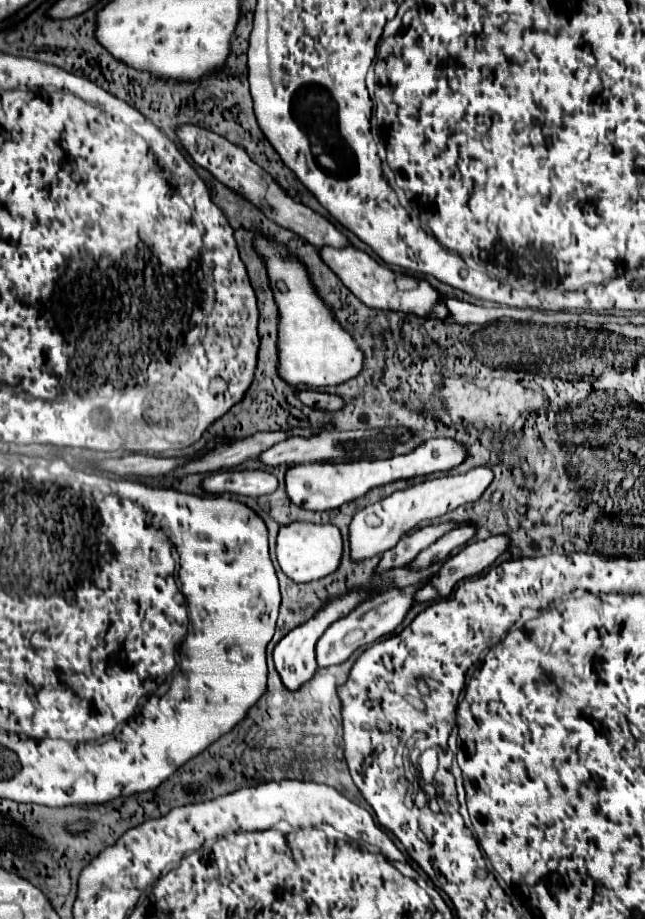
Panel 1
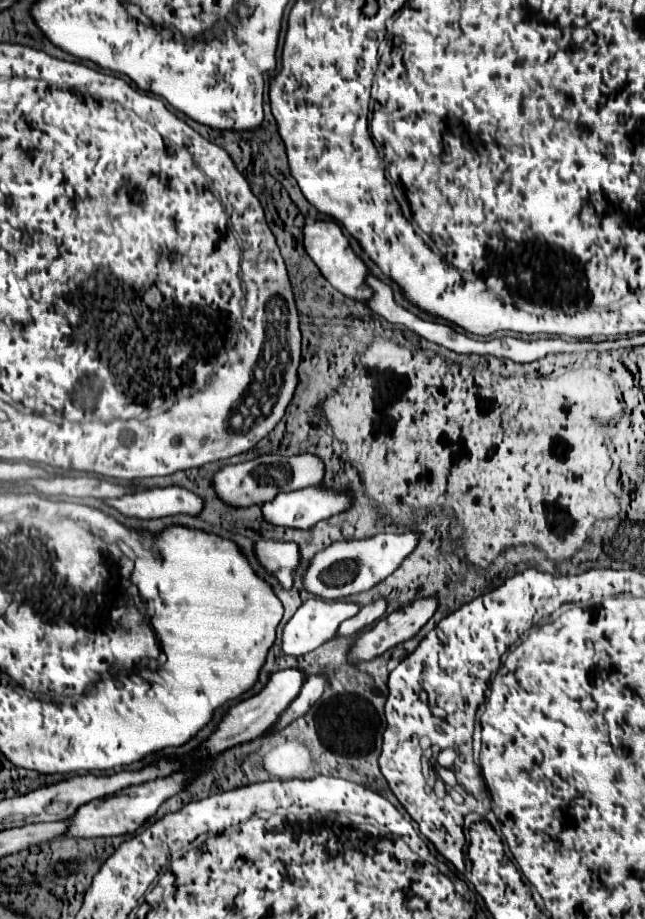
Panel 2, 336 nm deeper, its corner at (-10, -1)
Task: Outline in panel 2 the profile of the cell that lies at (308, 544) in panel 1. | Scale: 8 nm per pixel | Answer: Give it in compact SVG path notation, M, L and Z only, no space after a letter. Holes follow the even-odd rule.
M259 540L255 546L255 554L261 564L277 576L285 590L293 586L293 574L299 568L301 554L295 542L275 542L275 540Z

